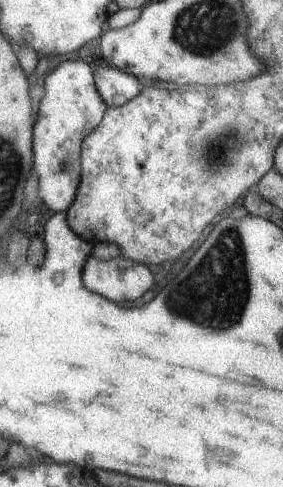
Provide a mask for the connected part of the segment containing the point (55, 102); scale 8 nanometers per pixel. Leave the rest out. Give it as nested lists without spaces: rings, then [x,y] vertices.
[[[64,60],[55,69],[50,71],[43,80],[44,96],[40,99],[37,111],[37,120],[32,128],[31,148],[32,163],[38,179],[37,195],[47,209],[54,212],[64,212],[74,199],[76,188],[81,176],[79,164],[80,144],[102,119],[107,105],[96,91],[93,78],[94,66],[88,60]]]

